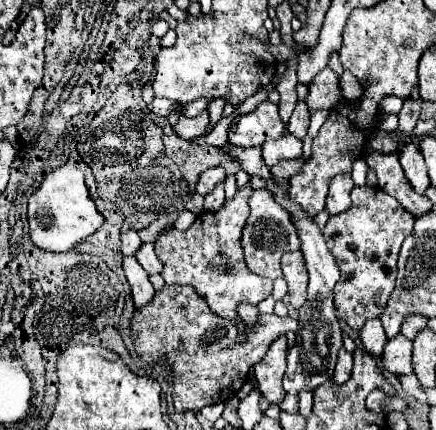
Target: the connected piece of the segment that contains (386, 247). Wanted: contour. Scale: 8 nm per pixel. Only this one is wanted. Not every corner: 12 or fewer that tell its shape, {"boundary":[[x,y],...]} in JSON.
{"boundary":[[353,187],[323,237],[337,259],[337,315],[379,317],[415,217],[379,187]]}

